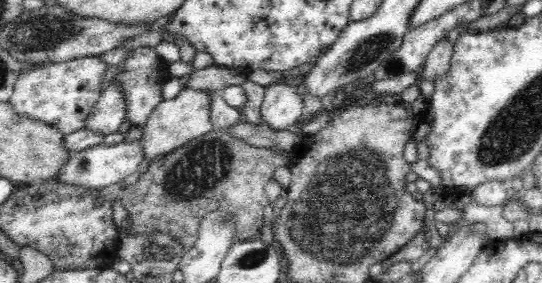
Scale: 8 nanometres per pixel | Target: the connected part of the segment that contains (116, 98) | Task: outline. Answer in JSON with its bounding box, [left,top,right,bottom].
[82,83,125,136]

